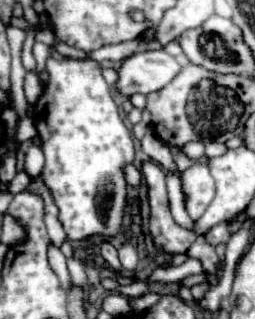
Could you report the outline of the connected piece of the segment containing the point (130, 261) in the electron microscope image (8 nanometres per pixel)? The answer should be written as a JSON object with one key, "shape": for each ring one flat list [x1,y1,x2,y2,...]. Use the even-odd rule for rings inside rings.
{"shape":[[122,244,122,248,118,250,118,258,120,258,120,264,122,264,122,268,124,270,128,270,128,272,132,272,134,268,136,268,136,264,138,264,138,252,136,252,136,248,132,246,132,244]]}

